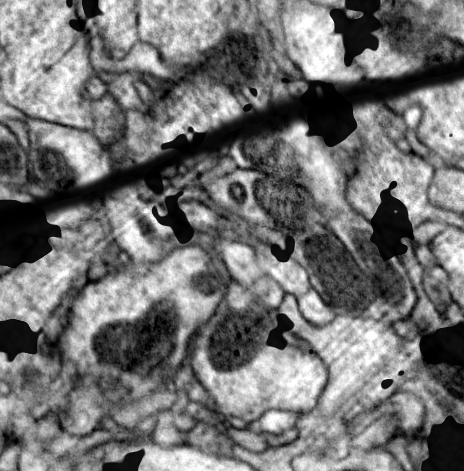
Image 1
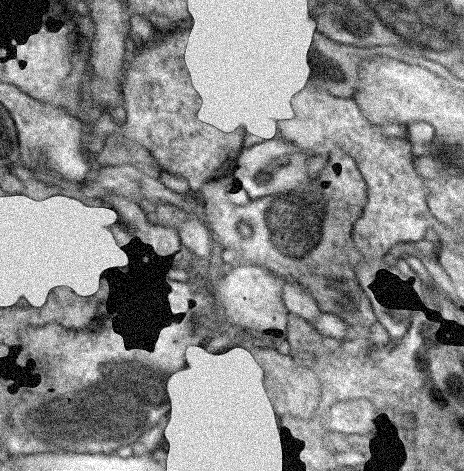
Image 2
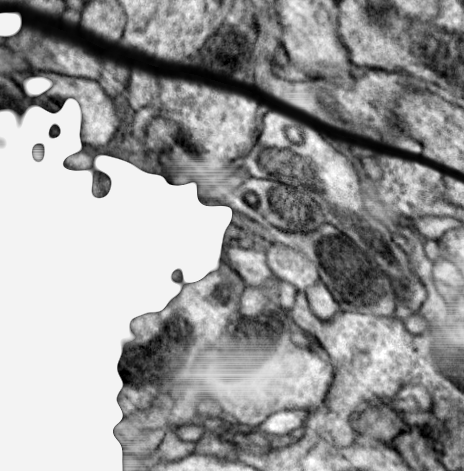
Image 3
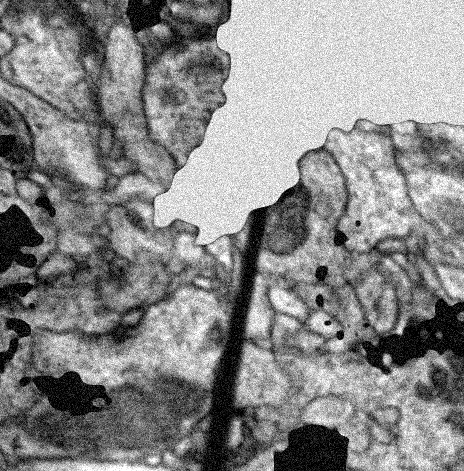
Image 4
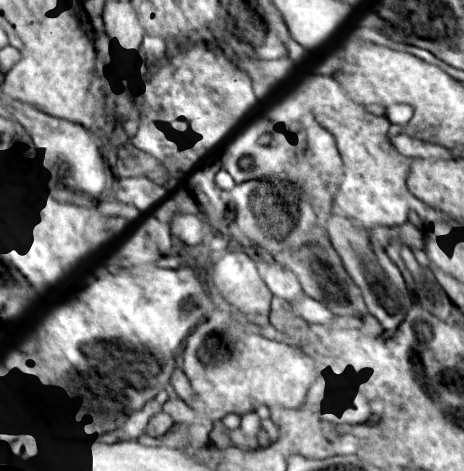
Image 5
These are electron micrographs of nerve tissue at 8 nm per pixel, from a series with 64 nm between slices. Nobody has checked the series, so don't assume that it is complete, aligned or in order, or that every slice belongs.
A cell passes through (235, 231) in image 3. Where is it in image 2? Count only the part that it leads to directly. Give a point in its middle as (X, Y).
(193, 234)

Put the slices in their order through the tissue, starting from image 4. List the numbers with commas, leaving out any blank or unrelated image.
4, 2, 5, 1, 3

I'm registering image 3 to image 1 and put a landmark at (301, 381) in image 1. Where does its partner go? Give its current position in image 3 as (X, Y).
(308, 379)

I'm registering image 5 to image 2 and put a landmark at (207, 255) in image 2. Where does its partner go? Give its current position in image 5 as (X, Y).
(196, 244)

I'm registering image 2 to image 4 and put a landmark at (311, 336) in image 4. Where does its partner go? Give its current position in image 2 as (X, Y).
(324, 340)

